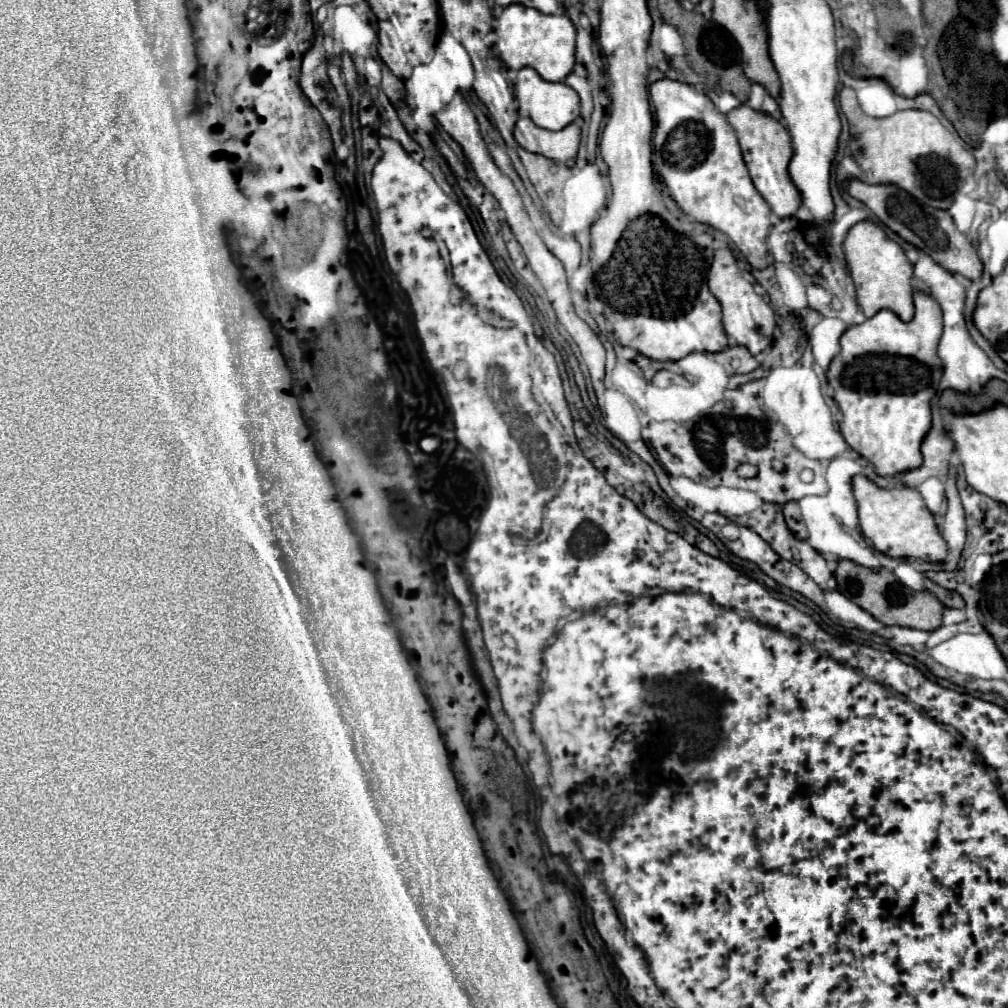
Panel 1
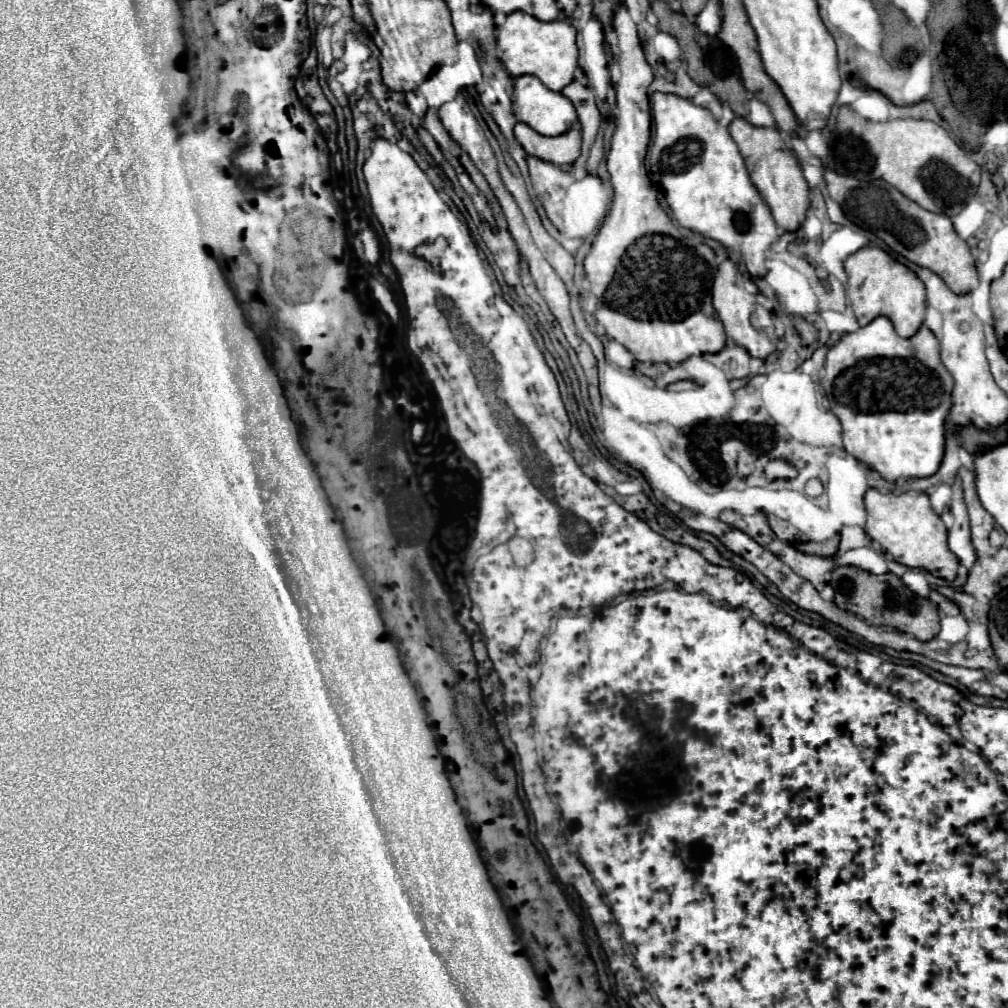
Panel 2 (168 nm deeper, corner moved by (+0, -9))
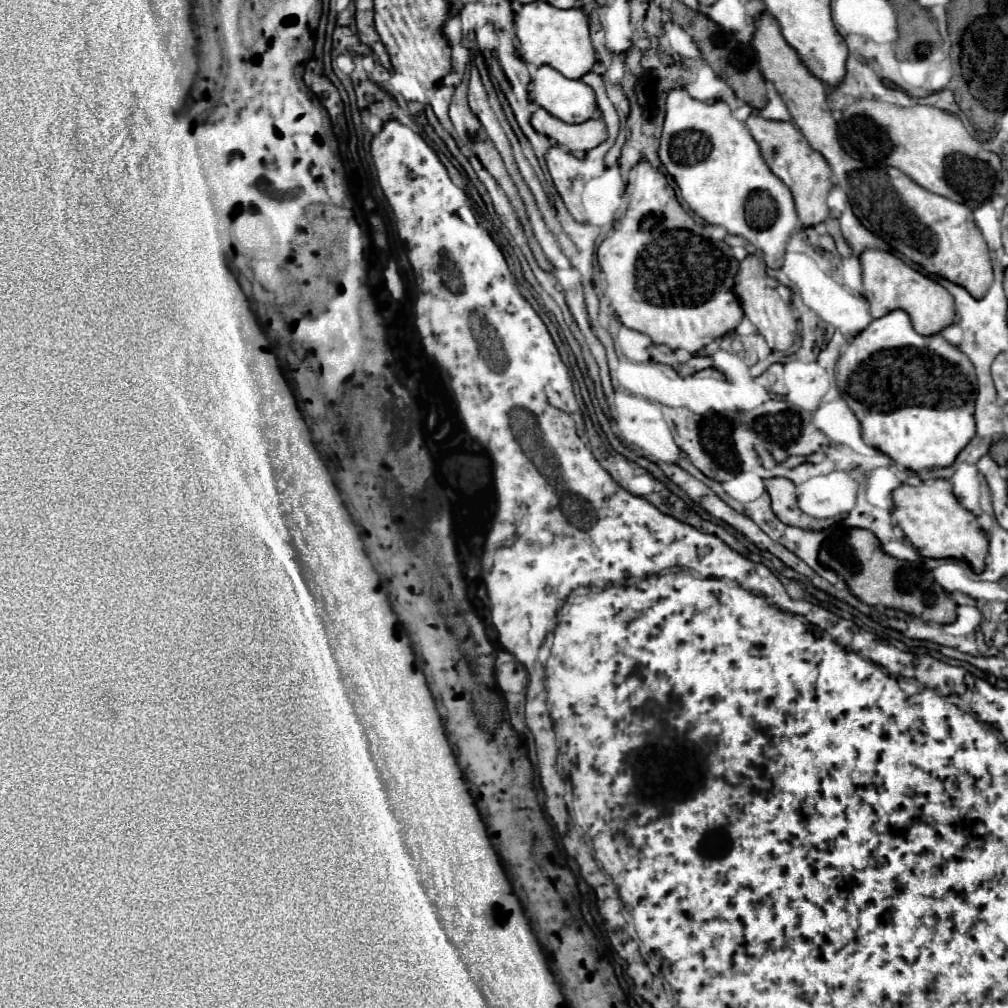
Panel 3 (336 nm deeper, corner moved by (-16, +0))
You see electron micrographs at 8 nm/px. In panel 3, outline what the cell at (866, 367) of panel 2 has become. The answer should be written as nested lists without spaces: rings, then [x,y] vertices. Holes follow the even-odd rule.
[[[900,309],[880,319],[874,319],[868,329],[864,329],[852,339],[852,343],[838,359],[836,381],[842,397],[862,425],[864,443],[886,453],[890,459],[894,459],[898,467],[910,471],[948,467],[976,435],[974,365],[958,347],[952,347],[940,333],[932,337],[918,335],[910,323],[908,313]]]

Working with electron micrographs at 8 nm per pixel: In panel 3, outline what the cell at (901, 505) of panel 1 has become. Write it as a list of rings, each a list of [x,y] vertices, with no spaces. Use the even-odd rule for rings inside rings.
[[[936,479],[918,487],[900,485],[892,493],[892,497],[896,505],[892,517],[922,557],[964,559],[970,563],[974,573],[984,571],[984,559],[988,555],[988,537],[978,525],[976,515],[958,503],[952,493],[952,483],[948,479]]]

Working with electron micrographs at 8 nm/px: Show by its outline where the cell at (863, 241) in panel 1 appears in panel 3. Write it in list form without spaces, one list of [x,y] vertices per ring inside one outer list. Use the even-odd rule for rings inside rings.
[[[876,249],[864,251],[860,255],[860,265],[864,279],[864,297],[870,303],[870,315],[874,319],[884,317],[894,309],[902,309],[910,315],[914,329],[926,337],[936,335],[948,325],[952,325],[956,315],[954,301],[952,295],[938,281],[918,273],[916,269],[908,267],[904,261],[886,251],[876,251]]]

